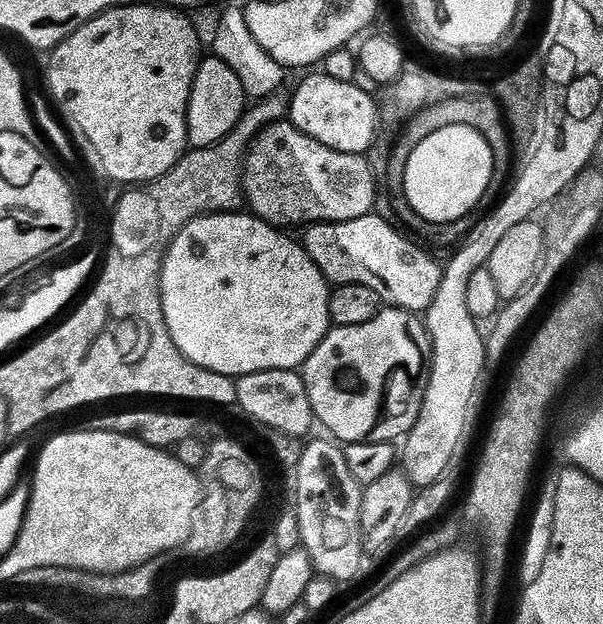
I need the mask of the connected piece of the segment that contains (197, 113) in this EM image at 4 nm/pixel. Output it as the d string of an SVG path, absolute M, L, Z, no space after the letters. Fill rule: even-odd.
M214 53L200 58L191 92L187 98L187 141L191 147L208 147L225 133L229 133L239 123L245 110L245 96L241 89L241 81L237 81L237 73L225 65Z

